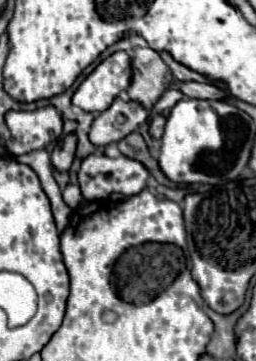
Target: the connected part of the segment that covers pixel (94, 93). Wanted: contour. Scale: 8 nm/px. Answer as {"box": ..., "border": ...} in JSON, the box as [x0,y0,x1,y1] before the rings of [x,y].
{"box":[71,52,131,114],"border":[[[115,52],[105,58],[75,90],[71,102],[85,112],[99,114],[111,106],[121,90],[131,82],[131,56]]]}

